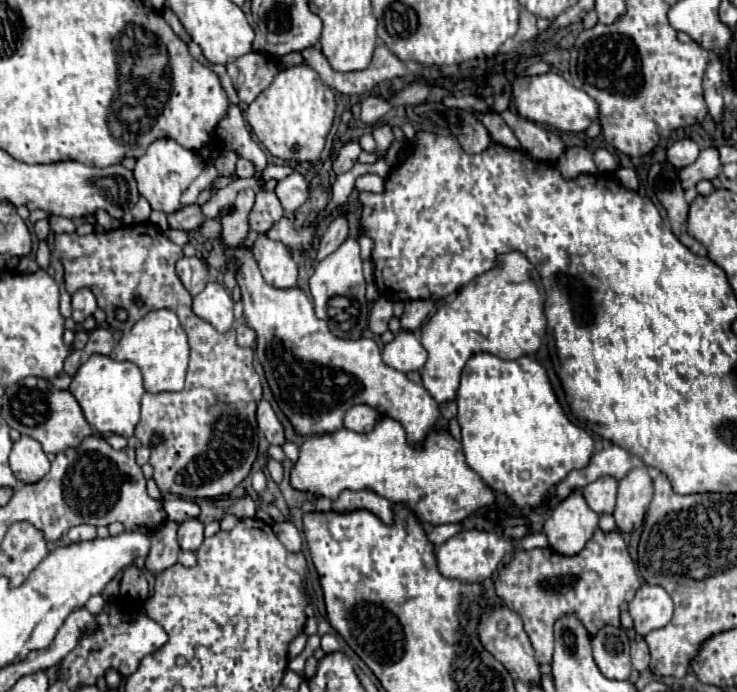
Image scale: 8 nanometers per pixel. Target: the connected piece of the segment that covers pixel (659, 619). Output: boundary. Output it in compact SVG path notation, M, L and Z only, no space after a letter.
M643 583L635 593L635 599L629 603L629 613L633 617L635 633L645 637L671 621L673 601L663 587Z

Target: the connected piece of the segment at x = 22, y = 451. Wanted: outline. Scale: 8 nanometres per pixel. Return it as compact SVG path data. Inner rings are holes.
M21 435L21 439L13 443L9 463L13 475L23 483L37 483L49 471L49 459L41 445L27 435Z

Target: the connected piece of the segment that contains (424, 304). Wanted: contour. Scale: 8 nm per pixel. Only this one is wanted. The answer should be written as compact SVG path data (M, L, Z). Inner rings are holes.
M407 301L405 313L401 317L401 329L417 331L425 323L425 319L429 317L431 309L433 309L431 301Z

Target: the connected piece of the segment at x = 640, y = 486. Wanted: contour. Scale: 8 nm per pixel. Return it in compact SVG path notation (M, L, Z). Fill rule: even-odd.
M645 467L633 469L625 479L619 481L617 505L615 505L615 523L621 533L631 533L641 527L649 501L653 497L653 481Z

